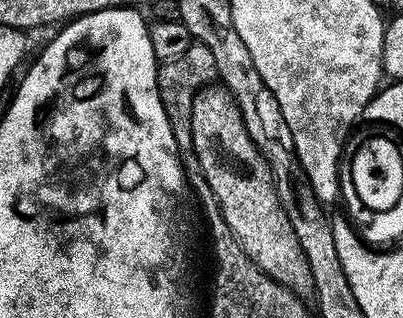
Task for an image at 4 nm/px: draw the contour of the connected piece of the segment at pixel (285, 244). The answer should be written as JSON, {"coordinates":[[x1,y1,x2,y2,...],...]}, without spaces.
{"coordinates":[[208,86,196,96,193,114,191,115,191,146,193,149,193,156,199,159,199,168,203,171,200,172,202,179,206,180,209,187,213,190,215,201,218,202,219,209,223,212,225,222,229,226,231,233,237,238,241,250,245,250,245,254,249,259,251,259,265,275,269,278,273,278,273,282,277,282,280,288,288,288,293,295,299,297,299,299,304,302,310,301,315,295,315,283,313,282,313,270,309,270,309,258,305,258,305,250,301,250,301,242,297,242,297,234,293,231,293,222,289,222,289,214,285,214,285,210,281,206,273,170,269,166,269,162,261,154,261,150,257,150,257,146,253,142,253,138,249,136,249,130,243,121,243,114,233,98,233,94,227,91,226,88,222,86]]}

